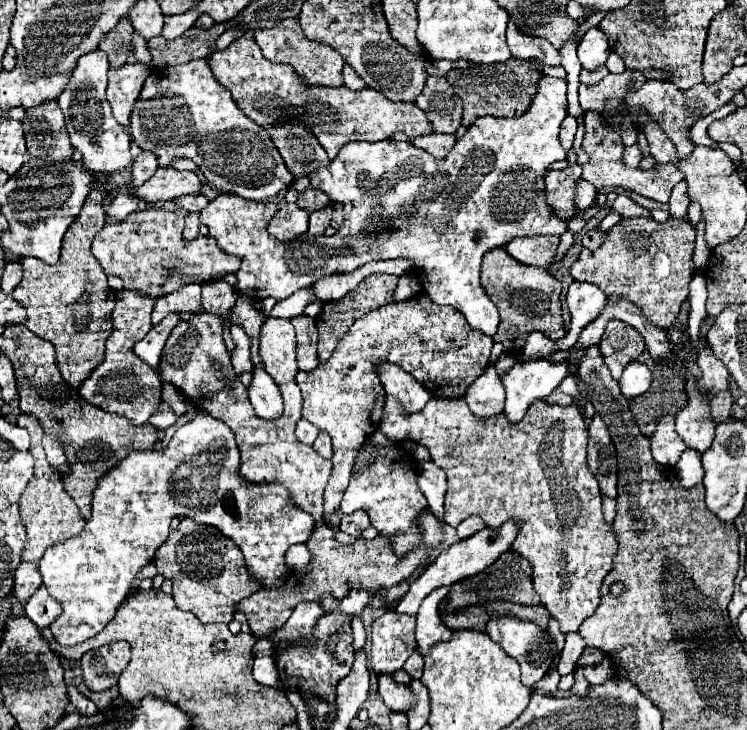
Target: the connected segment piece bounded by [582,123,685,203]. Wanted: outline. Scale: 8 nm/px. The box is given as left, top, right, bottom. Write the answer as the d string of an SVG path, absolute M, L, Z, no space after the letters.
M607 123L607 135L601 135L601 143L587 143L587 147L583 147L583 149L585 149L585 153L589 153L591 161L584 164L582 178L589 181L589 183L593 183L597 189L601 189L601 187L623 187L623 189L635 191L635 193L639 193L643 197L649 197L653 201L669 203L669 195L671 195L673 185L683 181L683 177L685 177L683 171L679 169L677 161L655 165L649 171L629 169L623 163L625 145L621 143L621 135L617 133L617 129L609 129L609 123Z

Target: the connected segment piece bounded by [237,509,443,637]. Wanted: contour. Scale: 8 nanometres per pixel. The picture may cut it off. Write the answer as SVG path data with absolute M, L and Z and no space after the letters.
M427 509L421 517L419 517L419 525L423 531L423 545L415 551L411 551L409 555L405 555L403 559L399 559L387 537L377 535L373 541L367 539L357 539L355 545L341 545L335 541L333 537L333 529L327 527L323 521L315 523L315 529L311 533L311 537L307 539L307 549L311 551L311 563L309 567L305 567L303 575L301 571L291 571L289 577L285 577L285 585L281 589L273 589L273 591L265 591L259 589L257 593L253 593L251 597L247 597L245 601L241 601L239 611L243 611L247 615L249 627L253 631L255 637L269 637L275 629L279 629L291 615L291 611L295 609L295 605L299 601L319 601L323 593L331 593L337 599L343 599L349 589L389 589L393 585L399 585L401 581L405 581L407 577L411 577L411 573L423 565L431 553L433 547L437 547L443 539L443 523Z

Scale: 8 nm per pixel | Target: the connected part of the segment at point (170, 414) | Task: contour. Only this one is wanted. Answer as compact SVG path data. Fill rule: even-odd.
M161 401L159 409L153 413L153 417L149 419L149 423L151 423L155 429L169 429L171 425L177 423L177 415L175 415L175 411L173 411L167 403Z

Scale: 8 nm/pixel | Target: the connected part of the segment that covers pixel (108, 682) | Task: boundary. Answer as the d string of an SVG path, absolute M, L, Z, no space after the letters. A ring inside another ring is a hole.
M115 641L99 649L87 651L81 659L83 679L89 689L105 691L117 685L117 677L131 659L131 647L127 641Z

